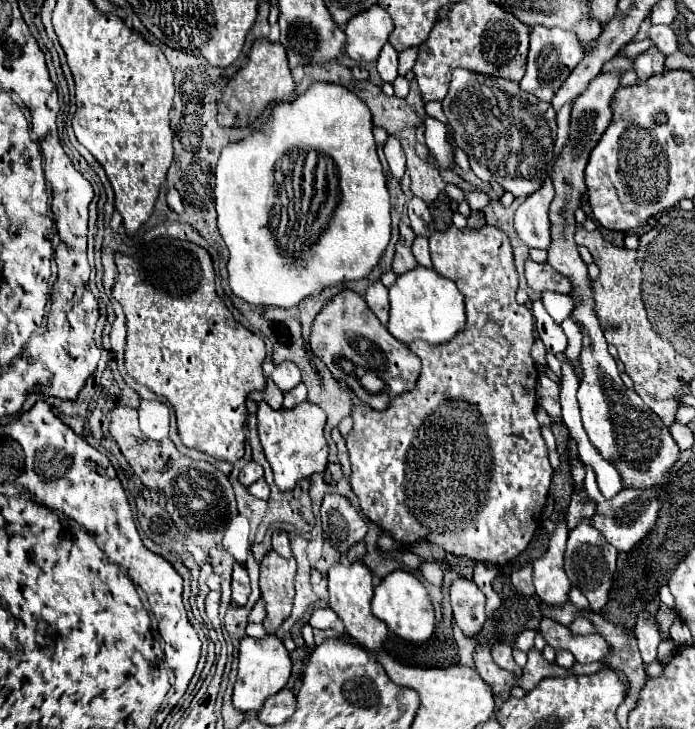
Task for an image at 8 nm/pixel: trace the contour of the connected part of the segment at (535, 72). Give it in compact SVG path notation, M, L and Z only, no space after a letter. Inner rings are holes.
M532 27L532 31L530 31L530 51L528 51L528 69L526 69L524 79L520 81L522 83L520 89L536 95L542 101L550 101L582 57L584 57L582 45L576 39L576 35L572 35L568 31L560 31L560 29Z

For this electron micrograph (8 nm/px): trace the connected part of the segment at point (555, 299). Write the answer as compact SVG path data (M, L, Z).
M551 291L544 292L541 300L550 317L552 317L556 323L562 323L564 319L568 319L578 302L578 299L570 297L570 295Z

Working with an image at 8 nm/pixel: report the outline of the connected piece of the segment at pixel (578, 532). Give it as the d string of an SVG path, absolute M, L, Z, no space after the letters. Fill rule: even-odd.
M582 519L568 537L568 549L564 555L564 569L568 579L572 581L574 587L578 587L590 601L592 611L600 611L608 599L610 599L610 589L614 583L614 573L616 573L616 555L618 551L604 539L604 535L592 525L592 519Z

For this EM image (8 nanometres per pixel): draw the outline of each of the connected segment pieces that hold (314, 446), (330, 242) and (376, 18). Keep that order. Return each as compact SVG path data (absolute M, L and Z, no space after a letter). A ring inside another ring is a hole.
M264 401L258 403L258 433L266 459L274 471L274 483L280 491L290 491L298 479L320 473L328 465L328 443L324 437L326 413L304 401L292 409L270 409Z
M332 83L310 85L308 91L302 93L296 101L278 103L268 123L264 123L262 129L258 129L254 135L250 135L248 139L242 139L240 143L224 147L216 165L214 197L216 197L214 199L216 211L218 211L218 229L230 251L230 259L228 259L230 289L234 295L248 301L250 305L288 309L298 305L302 299L320 293L326 287L364 279L378 265L390 241L390 193L388 193L386 177L382 173L382 165L376 153L376 143L372 137L372 115L368 107L364 107L364 103L342 85L332 85Z
M372 5L368 11L354 15L346 23L346 53L354 61L376 61L376 55L392 31L392 17L380 5Z

